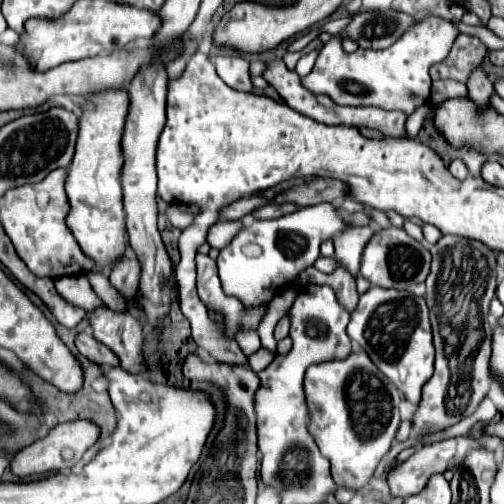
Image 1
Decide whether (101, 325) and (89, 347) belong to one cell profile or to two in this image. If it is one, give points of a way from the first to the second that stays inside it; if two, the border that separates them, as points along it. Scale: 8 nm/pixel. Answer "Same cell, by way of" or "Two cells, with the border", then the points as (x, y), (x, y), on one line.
Two cells, with the border (91, 333), (93, 338), (105, 344), (109, 350), (112, 350), (117, 355), (120, 367)

